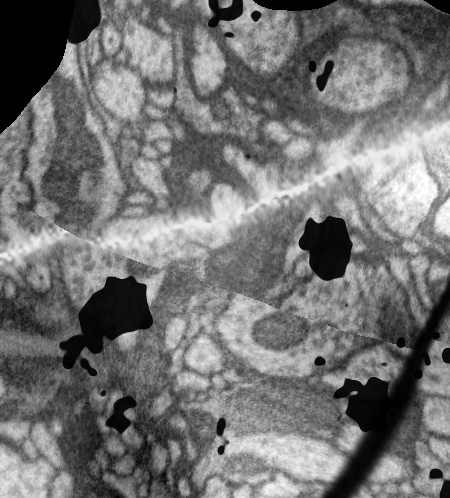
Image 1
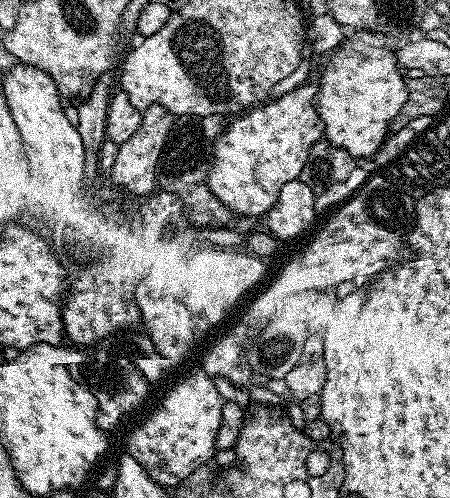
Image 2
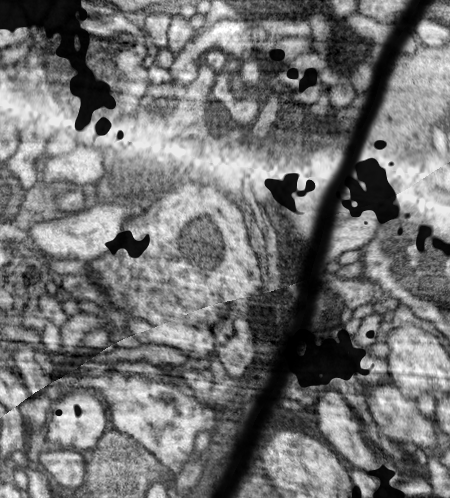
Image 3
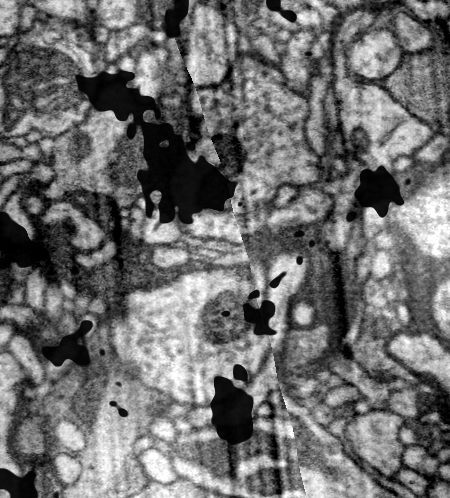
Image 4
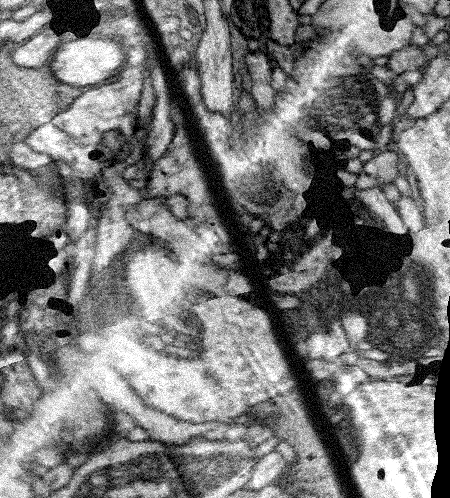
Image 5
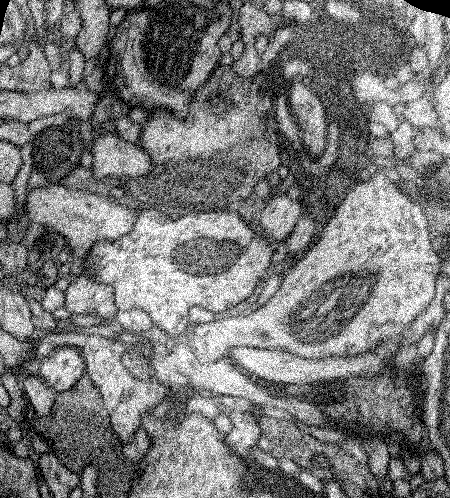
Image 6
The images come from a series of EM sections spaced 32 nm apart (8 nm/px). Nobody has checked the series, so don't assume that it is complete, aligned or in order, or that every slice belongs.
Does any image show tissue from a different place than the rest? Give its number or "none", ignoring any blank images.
2

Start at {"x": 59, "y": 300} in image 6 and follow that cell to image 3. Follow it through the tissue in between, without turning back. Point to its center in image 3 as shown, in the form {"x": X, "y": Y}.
{"x": 52, "y": 340}

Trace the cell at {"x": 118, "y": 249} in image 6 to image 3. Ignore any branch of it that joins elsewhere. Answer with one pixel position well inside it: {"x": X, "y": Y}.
{"x": 189, "y": 267}

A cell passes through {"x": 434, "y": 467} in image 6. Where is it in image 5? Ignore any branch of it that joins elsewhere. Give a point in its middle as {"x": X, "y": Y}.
{"x": 59, "y": 476}

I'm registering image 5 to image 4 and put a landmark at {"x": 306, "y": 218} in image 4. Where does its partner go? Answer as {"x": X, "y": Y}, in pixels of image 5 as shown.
{"x": 149, "y": 227}

